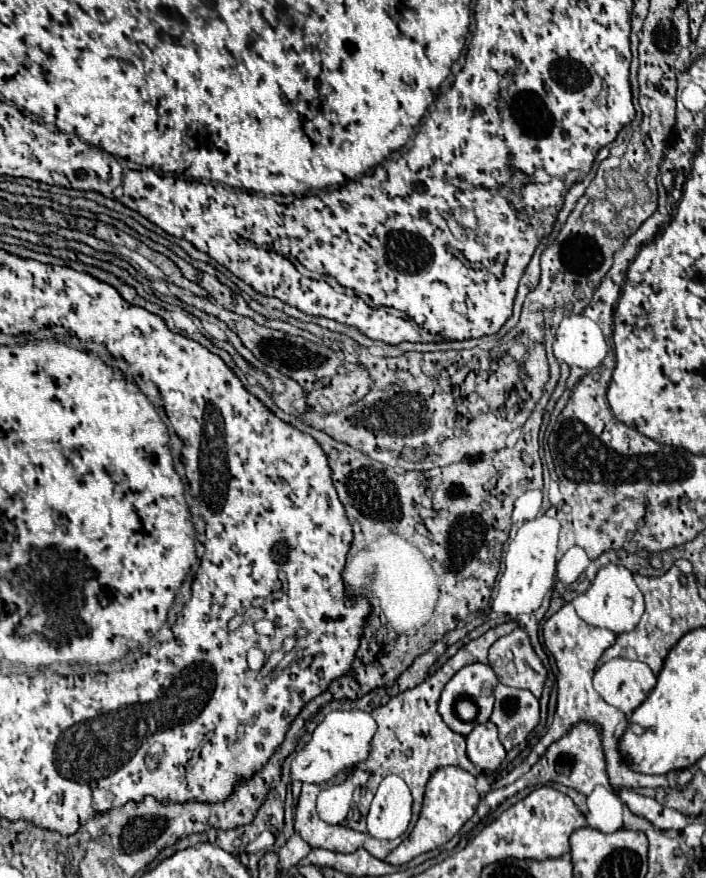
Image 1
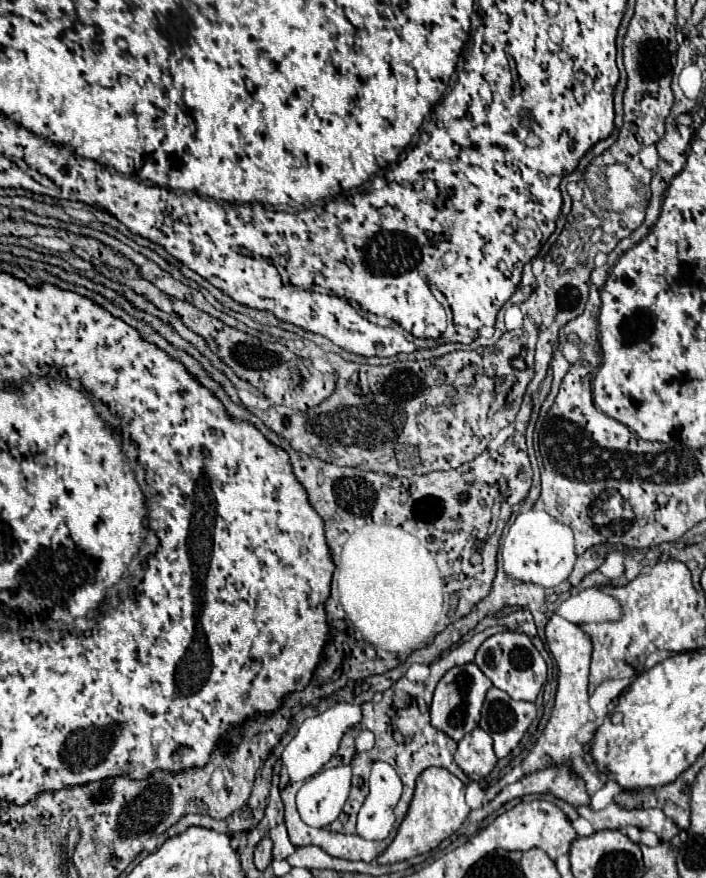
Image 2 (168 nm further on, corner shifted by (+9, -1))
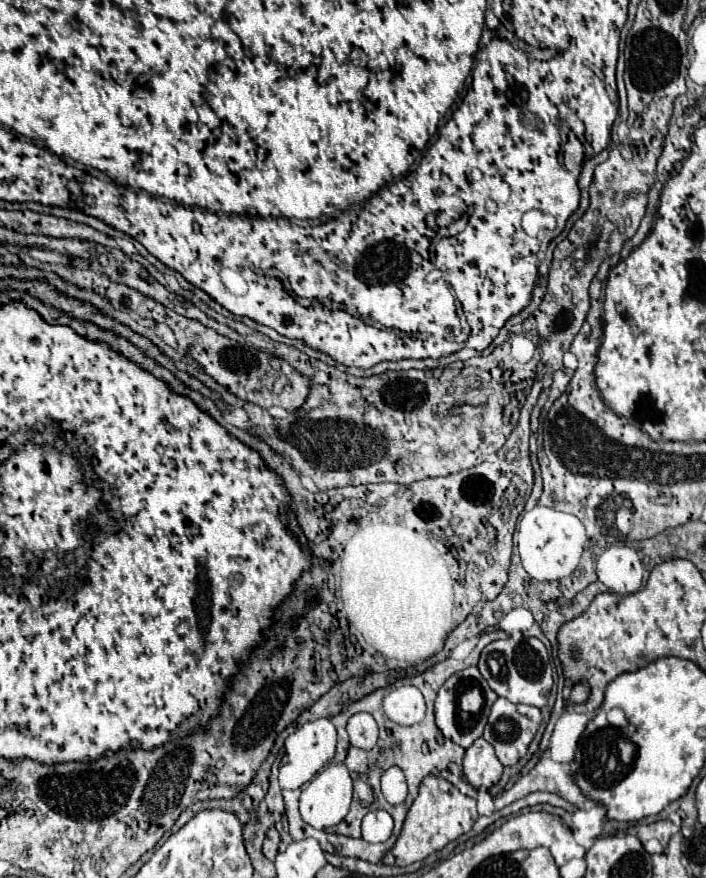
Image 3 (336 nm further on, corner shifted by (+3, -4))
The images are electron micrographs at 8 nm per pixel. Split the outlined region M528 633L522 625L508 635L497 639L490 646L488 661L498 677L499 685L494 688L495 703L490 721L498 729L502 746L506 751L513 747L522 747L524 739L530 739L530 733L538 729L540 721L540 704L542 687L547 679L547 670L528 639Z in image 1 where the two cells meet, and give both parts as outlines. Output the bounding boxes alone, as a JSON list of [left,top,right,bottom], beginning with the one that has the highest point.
[[488,625,547,698],[490,684,540,751]]

